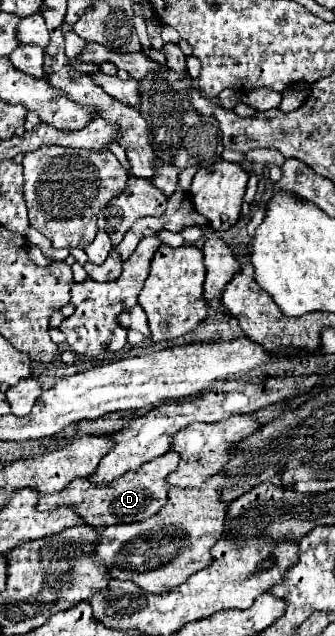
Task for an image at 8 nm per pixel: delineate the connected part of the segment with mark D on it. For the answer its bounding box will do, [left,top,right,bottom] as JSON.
[38,451,180,529]

